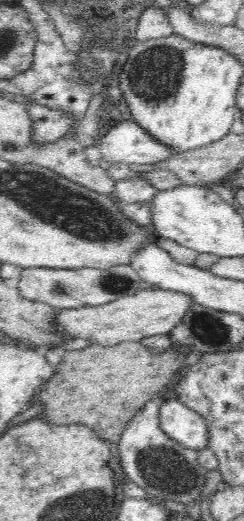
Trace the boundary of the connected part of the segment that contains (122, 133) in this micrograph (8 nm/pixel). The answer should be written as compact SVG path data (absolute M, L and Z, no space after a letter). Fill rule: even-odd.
M136 121L120 122L104 136L99 136L96 147L102 163L124 162L144 167L172 158L177 151L156 138L150 137Z

